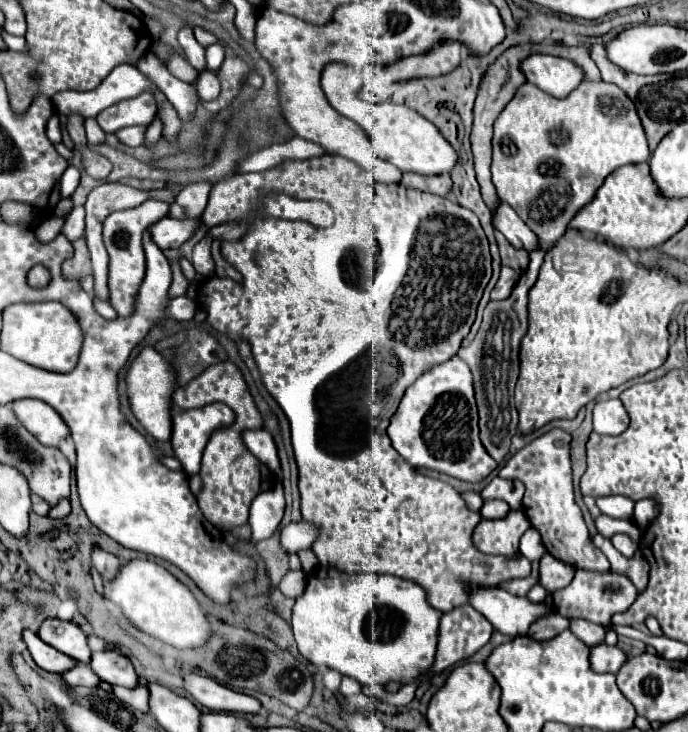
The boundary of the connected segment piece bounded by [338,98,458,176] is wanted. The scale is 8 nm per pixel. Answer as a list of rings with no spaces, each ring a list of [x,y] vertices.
[[[338,98],[338,110],[342,110],[342,116],[360,124],[370,136],[376,156],[392,162],[396,168],[400,168],[400,172],[414,172],[420,176],[448,174],[458,162],[454,146],[442,136],[442,132],[424,116],[406,106],[370,104],[360,98],[350,98],[350,102],[342,102],[342,98]]]

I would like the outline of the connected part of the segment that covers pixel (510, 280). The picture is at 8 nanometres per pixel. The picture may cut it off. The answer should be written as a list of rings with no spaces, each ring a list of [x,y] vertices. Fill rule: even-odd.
[[[502,265],[500,278],[498,278],[498,282],[496,282],[494,292],[490,294],[490,298],[492,298],[492,300],[504,300],[504,298],[508,298],[519,278],[520,275],[517,275],[514,270]]]

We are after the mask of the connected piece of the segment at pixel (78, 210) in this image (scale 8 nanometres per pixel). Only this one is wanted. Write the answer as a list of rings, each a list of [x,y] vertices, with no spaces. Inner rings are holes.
[[[74,206],[72,212],[68,214],[66,222],[64,222],[64,228],[62,228],[62,234],[74,242],[78,238],[84,236],[84,208],[82,206]]]

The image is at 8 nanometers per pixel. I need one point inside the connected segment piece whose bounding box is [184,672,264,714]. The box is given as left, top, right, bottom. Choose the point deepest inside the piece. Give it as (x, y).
(211, 694)

